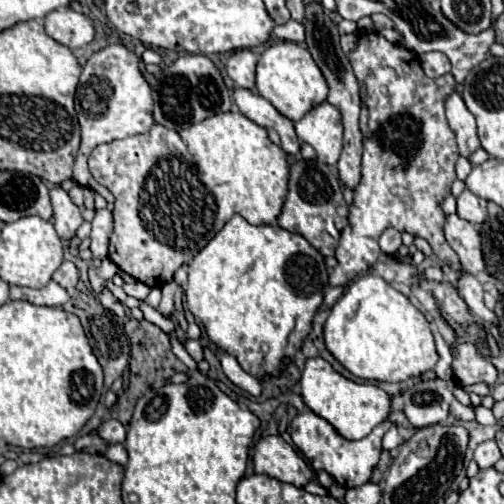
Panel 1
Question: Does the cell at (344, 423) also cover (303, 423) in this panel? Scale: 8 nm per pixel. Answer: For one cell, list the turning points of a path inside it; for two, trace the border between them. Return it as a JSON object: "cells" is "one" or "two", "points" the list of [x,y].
{"cells":"two","points":[[307,409],[325,418],[344,438],[350,440],[364,438],[378,424],[388,419]]}

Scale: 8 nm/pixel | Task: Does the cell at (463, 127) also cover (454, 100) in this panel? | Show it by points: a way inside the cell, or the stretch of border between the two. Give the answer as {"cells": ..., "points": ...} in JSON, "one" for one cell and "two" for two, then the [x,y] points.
{"cells":"one","points":[[456,114]]}

